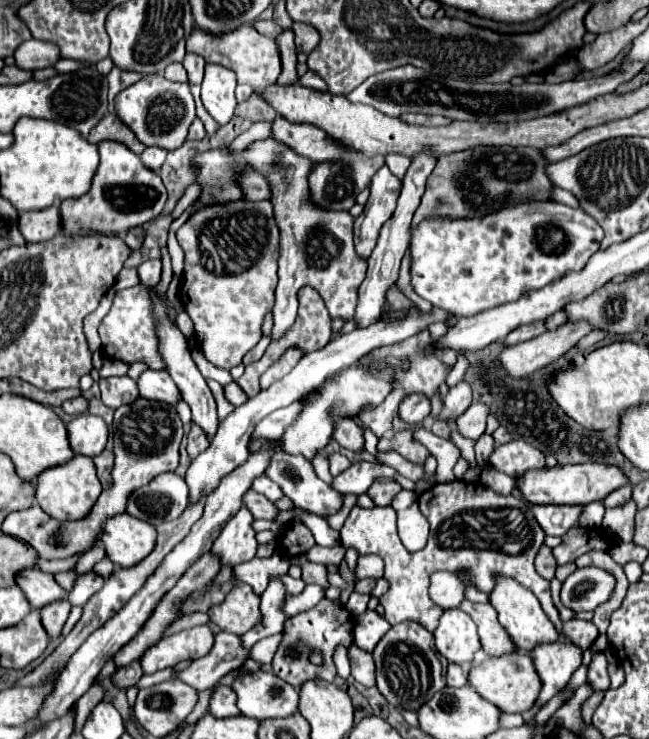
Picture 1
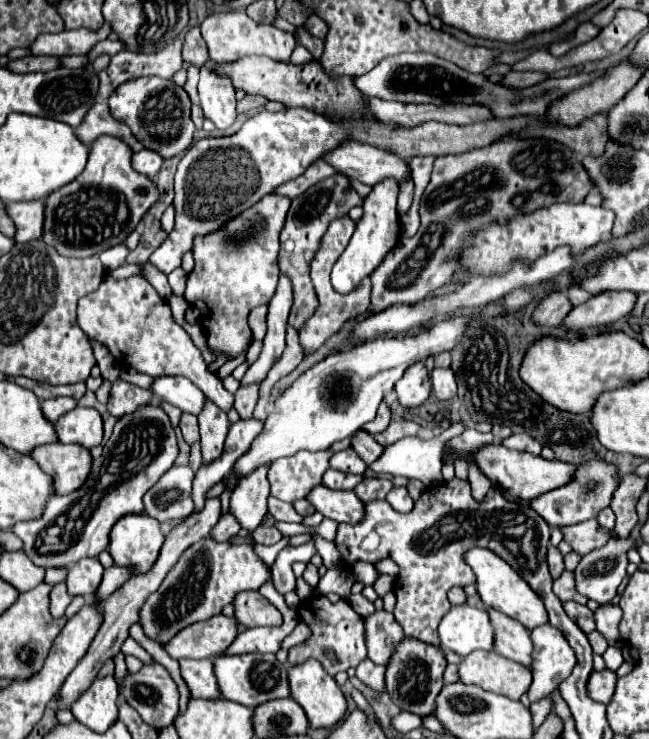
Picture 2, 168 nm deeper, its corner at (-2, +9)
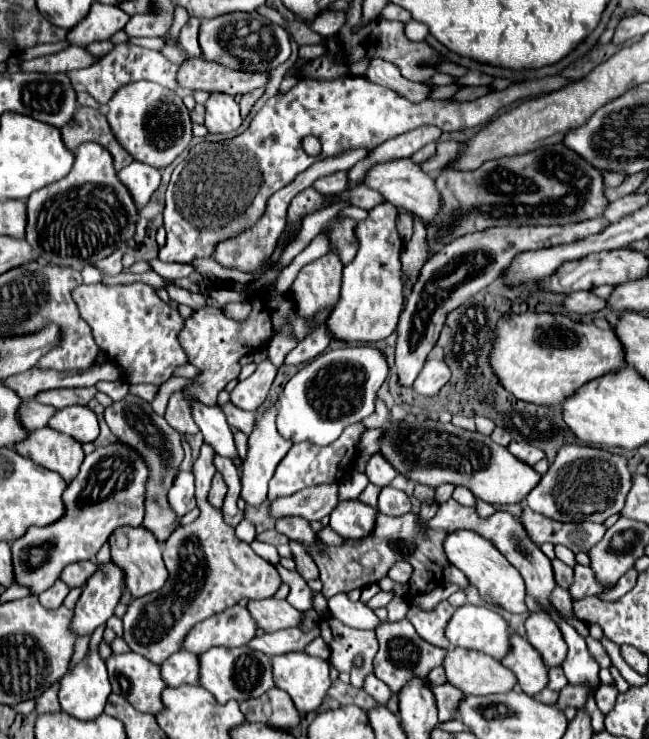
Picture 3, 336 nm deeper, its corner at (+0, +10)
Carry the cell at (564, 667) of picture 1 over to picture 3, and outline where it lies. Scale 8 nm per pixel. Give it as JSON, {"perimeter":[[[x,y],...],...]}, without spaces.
{"perimeter":[[[530,613],[526,619],[526,639],[542,655],[546,667],[562,665],[566,657],[566,643],[556,621],[548,617],[548,613]]]}

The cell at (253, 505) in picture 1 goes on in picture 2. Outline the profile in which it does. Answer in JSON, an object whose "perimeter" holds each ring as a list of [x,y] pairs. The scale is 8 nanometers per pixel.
{"perimeter":[[[270,496],[268,498],[268,512],[276,518],[276,520],[286,520],[286,522],[302,522],[302,516],[294,510],[292,504],[288,502],[280,502],[278,498]]]}

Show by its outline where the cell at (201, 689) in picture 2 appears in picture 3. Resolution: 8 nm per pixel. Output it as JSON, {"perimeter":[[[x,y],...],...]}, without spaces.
{"perimeter":[[[182,649],[160,665],[160,675],[168,687],[198,685],[198,657]]]}

